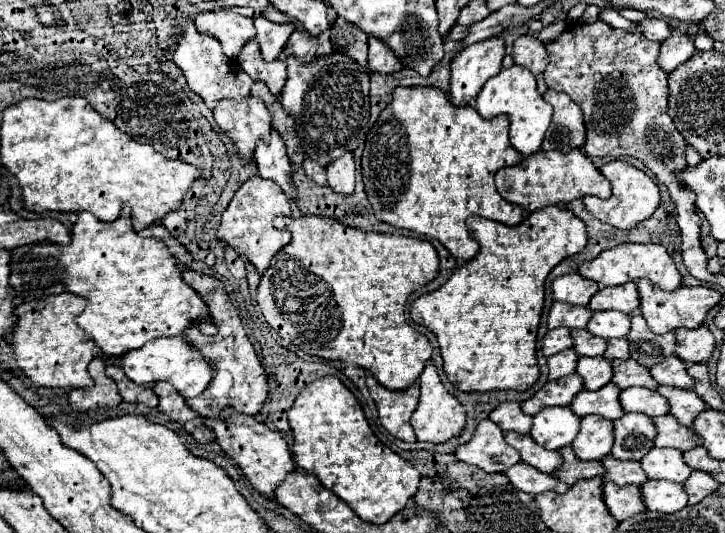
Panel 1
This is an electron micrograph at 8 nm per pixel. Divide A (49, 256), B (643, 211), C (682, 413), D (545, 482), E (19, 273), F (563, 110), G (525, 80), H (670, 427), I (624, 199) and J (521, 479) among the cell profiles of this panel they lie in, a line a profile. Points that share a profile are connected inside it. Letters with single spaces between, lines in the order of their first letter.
A E
B I
C
D J
F
G
H

